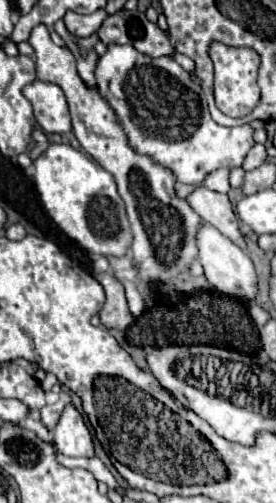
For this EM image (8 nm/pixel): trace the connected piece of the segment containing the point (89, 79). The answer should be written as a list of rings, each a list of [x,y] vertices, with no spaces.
[[[62,19],[58,20],[52,26],[52,30],[62,36],[62,40],[66,40],[68,48],[72,50],[76,62],[78,62],[78,74],[80,74],[82,82],[84,82],[88,88],[96,88],[96,80],[94,80],[94,68],[96,68],[96,62],[98,62],[98,56],[94,54],[94,44],[98,42],[96,34],[82,38],[81,49],[78,45],[78,38],[66,30]]]

